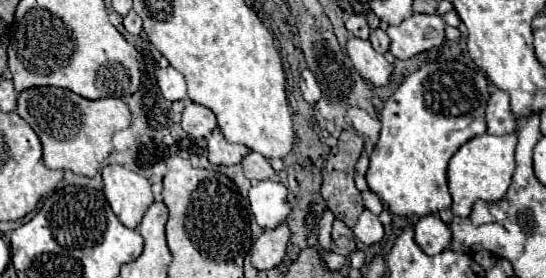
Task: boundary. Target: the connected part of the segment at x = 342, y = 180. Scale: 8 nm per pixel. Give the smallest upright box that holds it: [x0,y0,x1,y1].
[321,130,365,228]

